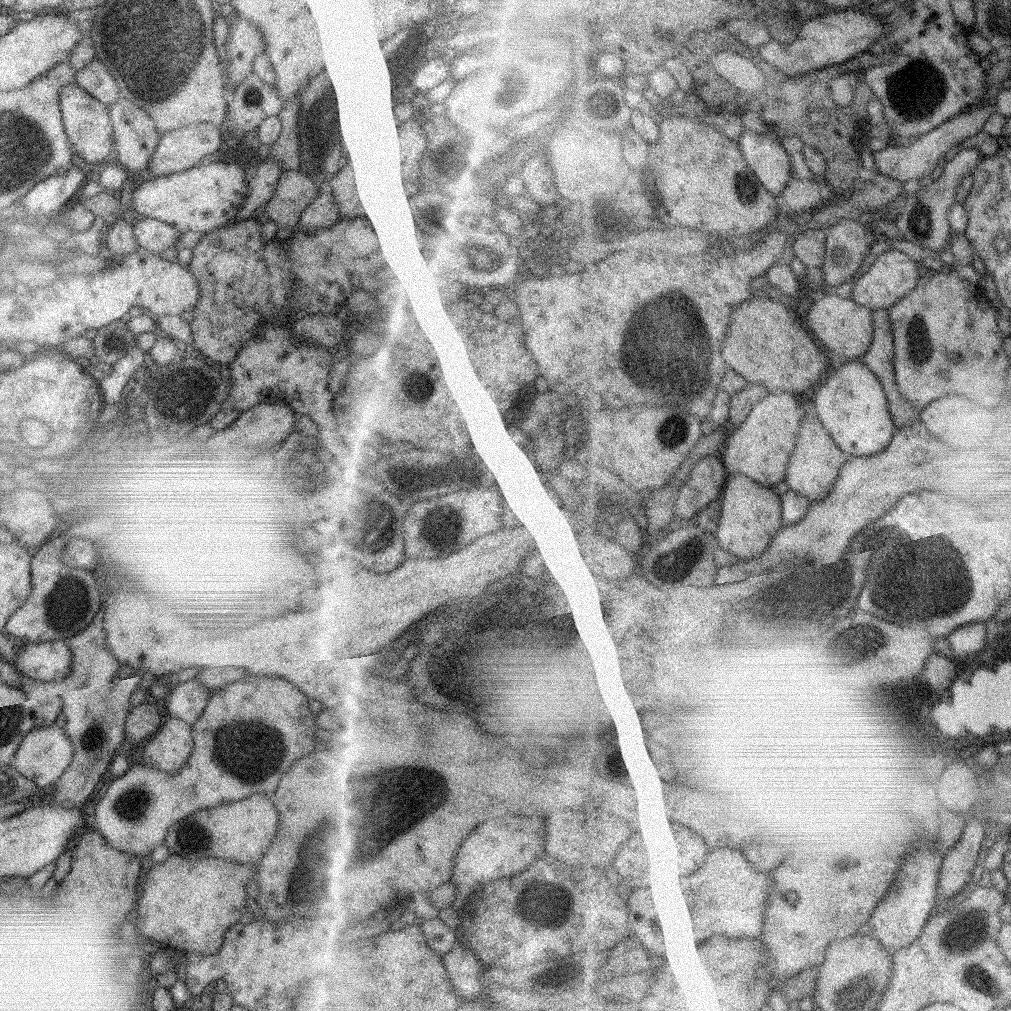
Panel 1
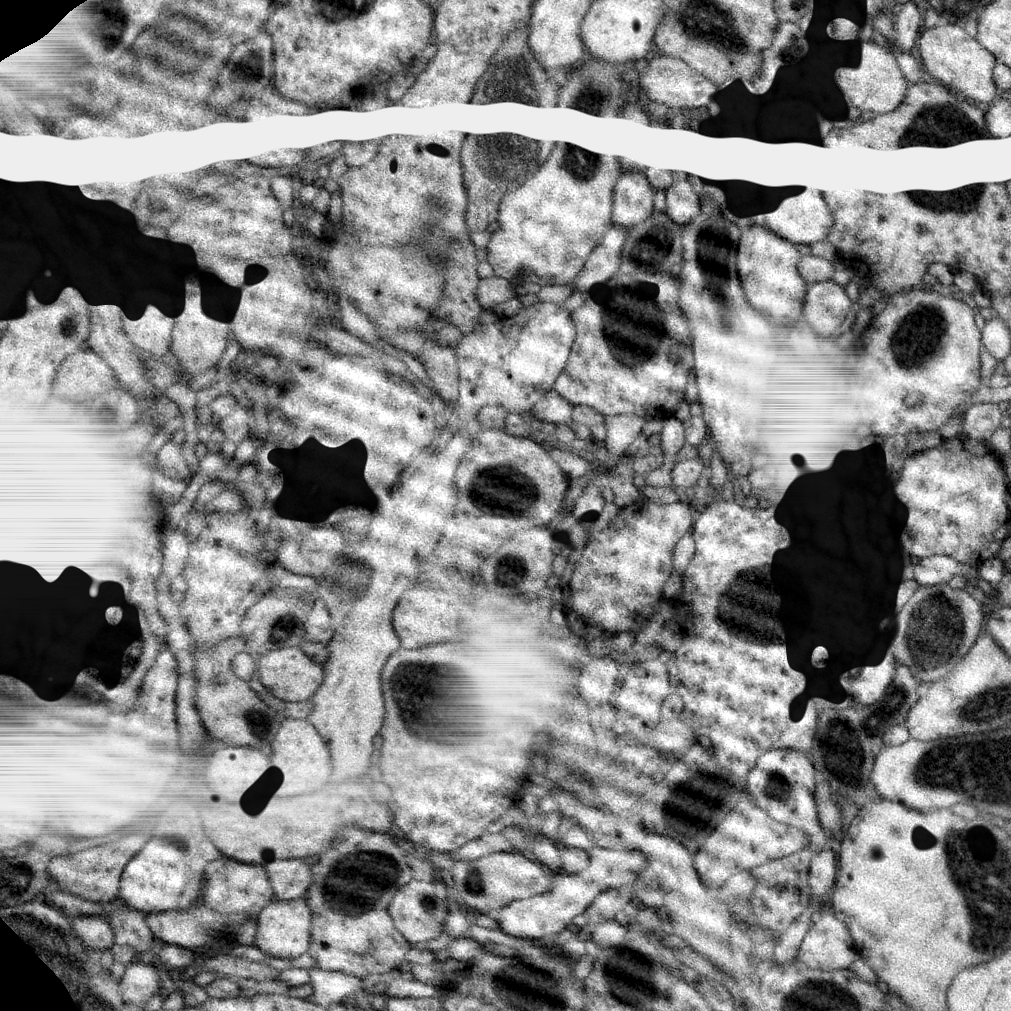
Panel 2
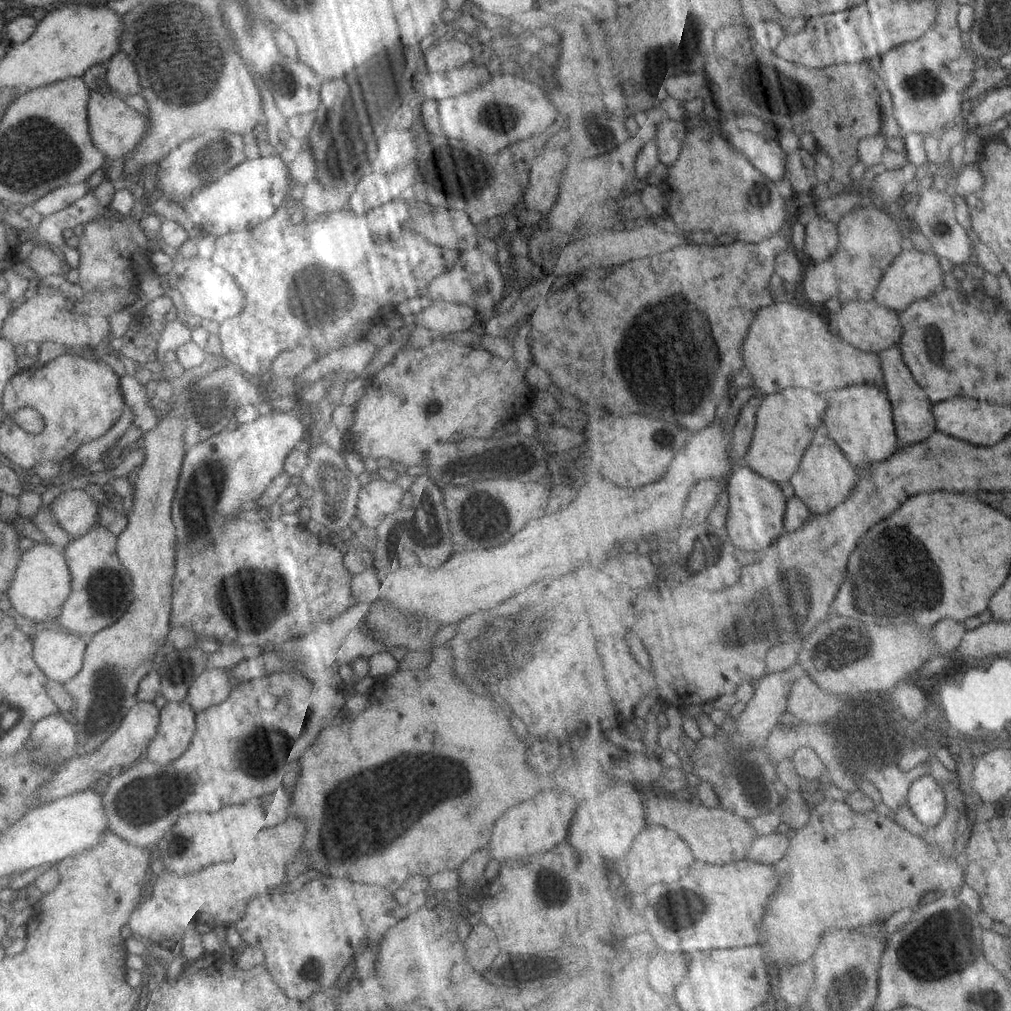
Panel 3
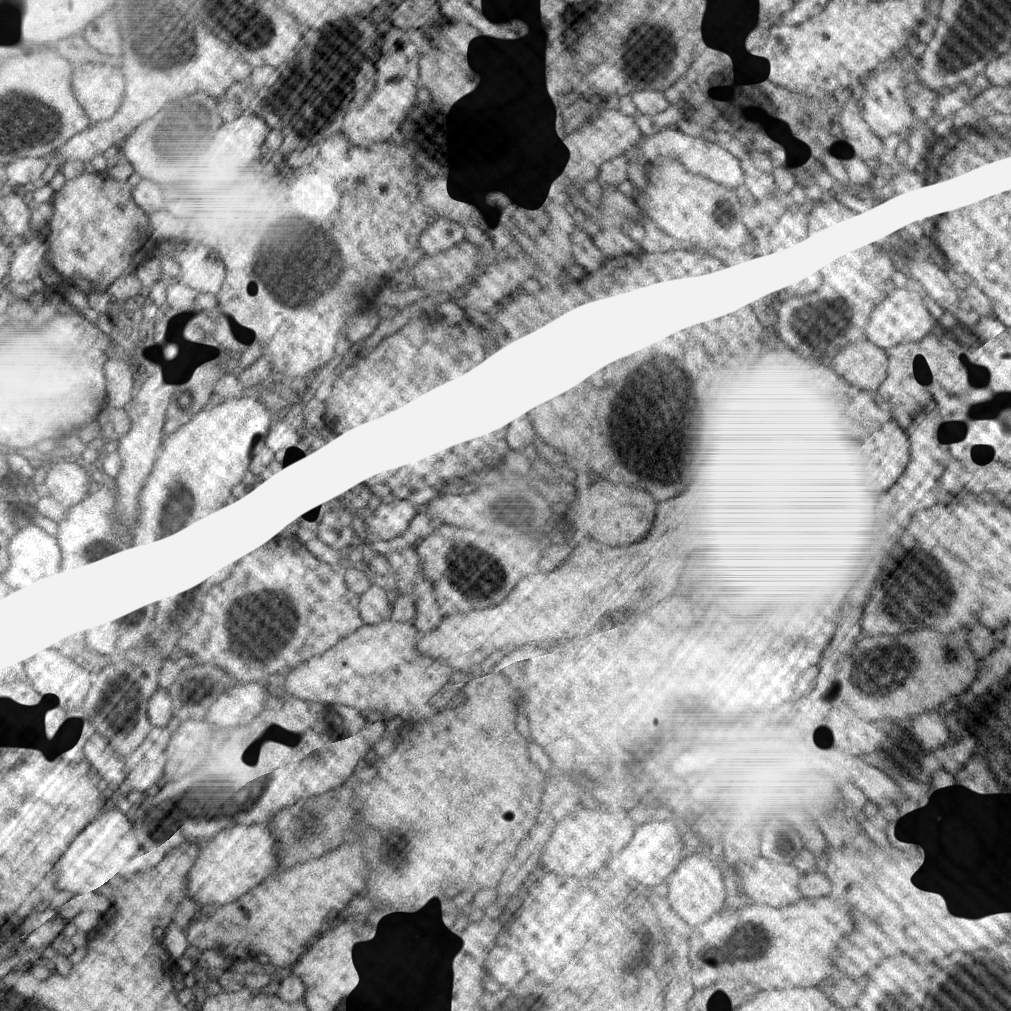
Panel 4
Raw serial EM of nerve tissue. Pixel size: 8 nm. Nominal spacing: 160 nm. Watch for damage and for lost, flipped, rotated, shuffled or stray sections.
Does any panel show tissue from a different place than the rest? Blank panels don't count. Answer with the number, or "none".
none

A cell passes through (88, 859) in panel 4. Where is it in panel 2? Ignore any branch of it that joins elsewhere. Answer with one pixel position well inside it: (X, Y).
(619, 27)

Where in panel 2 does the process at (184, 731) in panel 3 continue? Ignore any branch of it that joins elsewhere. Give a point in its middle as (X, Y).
(634, 199)

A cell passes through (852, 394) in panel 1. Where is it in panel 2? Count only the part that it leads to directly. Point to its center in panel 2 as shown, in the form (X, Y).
(237, 775)

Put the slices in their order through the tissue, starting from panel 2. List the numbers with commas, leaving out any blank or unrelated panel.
2, 4, 3, 1

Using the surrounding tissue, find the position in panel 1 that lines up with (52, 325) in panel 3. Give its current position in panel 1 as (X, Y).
(25, 330)

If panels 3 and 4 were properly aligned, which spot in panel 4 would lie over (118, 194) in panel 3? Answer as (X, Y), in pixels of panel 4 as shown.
(93, 157)

